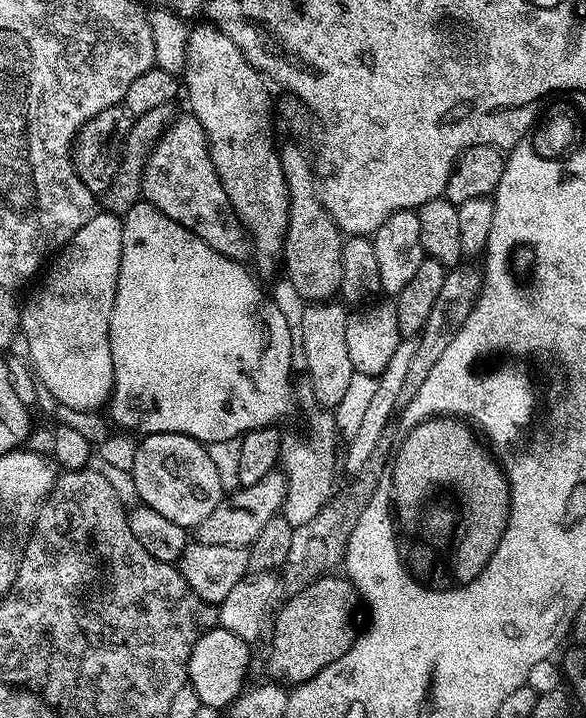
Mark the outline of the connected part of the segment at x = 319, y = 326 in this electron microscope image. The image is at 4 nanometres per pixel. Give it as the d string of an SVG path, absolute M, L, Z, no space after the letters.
M312 302L300 316L298 324L298 344L304 347L304 360L308 363L306 373L313 382L314 394L317 395L319 407L335 410L345 391L349 388L350 378L354 373L346 348L346 328L349 313L344 312L345 305L337 302Z

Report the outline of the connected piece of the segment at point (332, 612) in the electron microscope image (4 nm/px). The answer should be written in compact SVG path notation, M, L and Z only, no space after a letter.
M325 574L310 582L300 593L295 593L284 600L280 613L276 616L276 625L272 628L272 649L268 652L268 672L273 681L283 682L288 686L295 686L314 678L330 662L338 662L346 650L356 640L358 627L352 619L356 616L358 593L347 575Z

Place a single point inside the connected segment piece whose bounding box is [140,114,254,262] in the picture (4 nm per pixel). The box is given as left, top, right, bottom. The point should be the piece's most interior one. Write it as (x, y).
(180, 179)

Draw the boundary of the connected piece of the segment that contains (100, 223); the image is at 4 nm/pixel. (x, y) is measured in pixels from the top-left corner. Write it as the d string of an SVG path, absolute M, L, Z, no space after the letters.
M103 210L95 212L90 218L90 222L86 222L86 226L82 226L82 230L78 230L78 234L74 234L74 238L70 238L68 243L55 253L54 259L47 265L47 268L49 267L48 273L46 273L47 268L43 273L43 276L45 276L44 281L40 284L40 289L29 298L28 305L23 305L20 313L20 332L22 333L22 340L28 343L28 354L26 353L26 356L30 361L31 367L34 369L35 379L42 386L46 386L48 396L51 399L56 399L62 407L73 408L76 412L92 412L95 408L103 409L112 394L113 362L110 358L110 338L108 337L108 331L110 330L110 314L114 310L114 294L118 290L118 266L122 266L123 225L123 219L115 212L106 212Z

